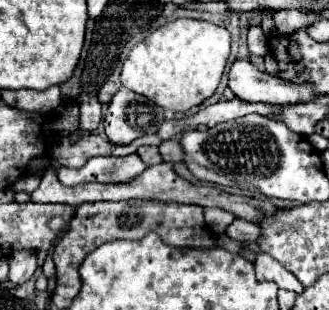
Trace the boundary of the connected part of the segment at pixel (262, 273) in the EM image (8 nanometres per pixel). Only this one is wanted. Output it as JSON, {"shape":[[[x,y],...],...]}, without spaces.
{"shape":[[[256,253],[254,269],[256,269],[258,281],[274,281],[280,289],[288,289],[294,293],[302,293],[302,289],[304,289],[302,283],[286,267],[282,267],[282,263],[278,263],[276,259],[272,259],[266,253]]]}

